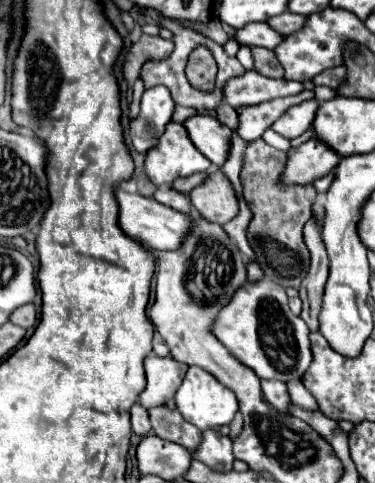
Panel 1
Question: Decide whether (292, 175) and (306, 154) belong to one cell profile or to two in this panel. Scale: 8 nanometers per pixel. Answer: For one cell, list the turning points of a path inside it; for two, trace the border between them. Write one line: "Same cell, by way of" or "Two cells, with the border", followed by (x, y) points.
Same cell, by way of (295, 164)

